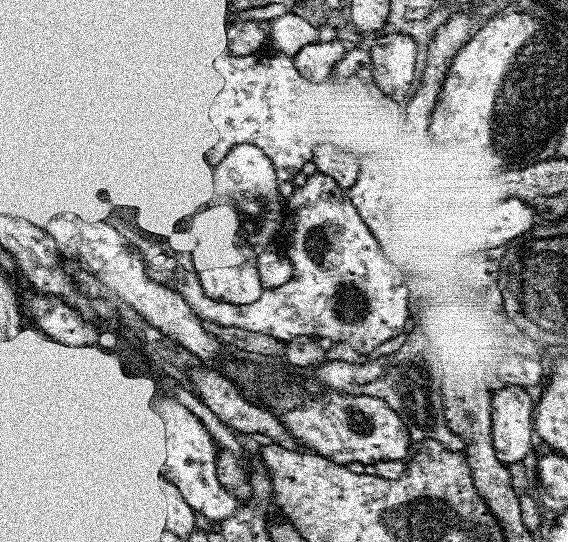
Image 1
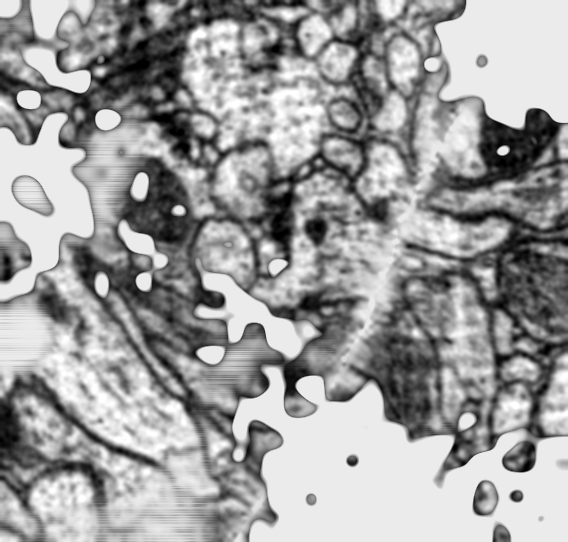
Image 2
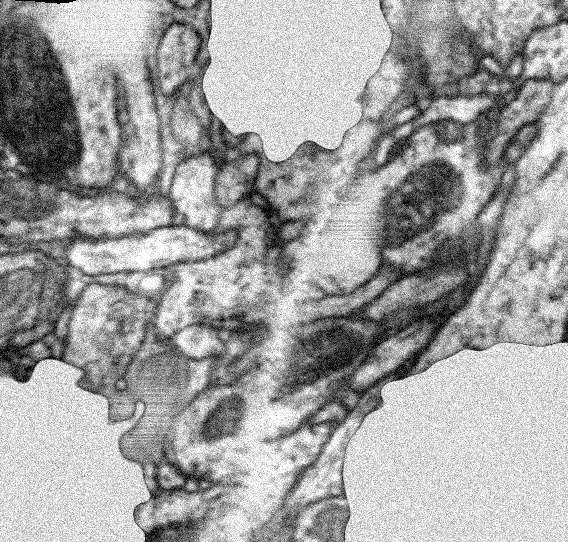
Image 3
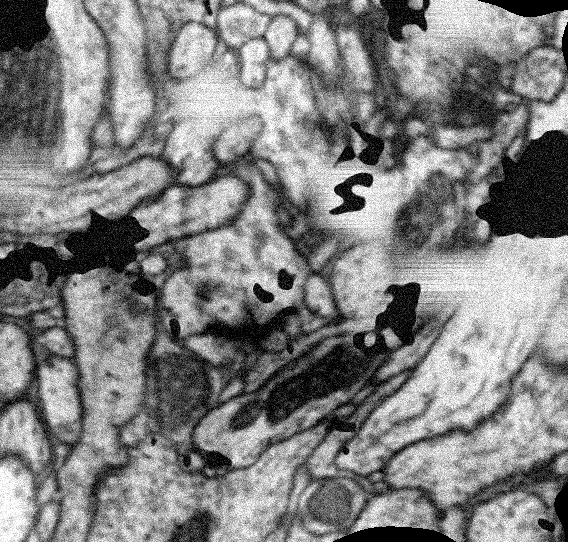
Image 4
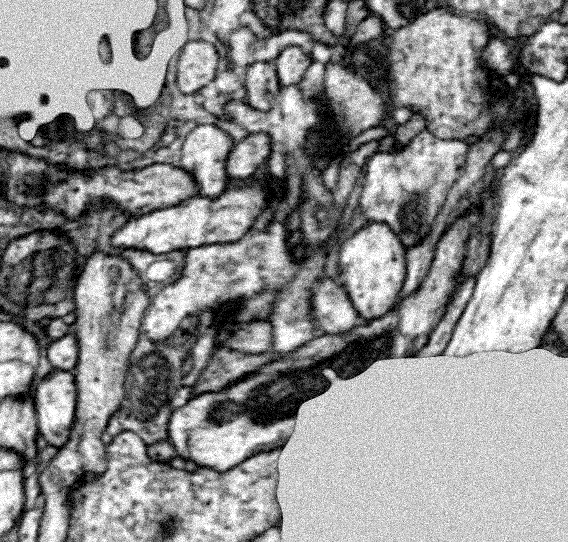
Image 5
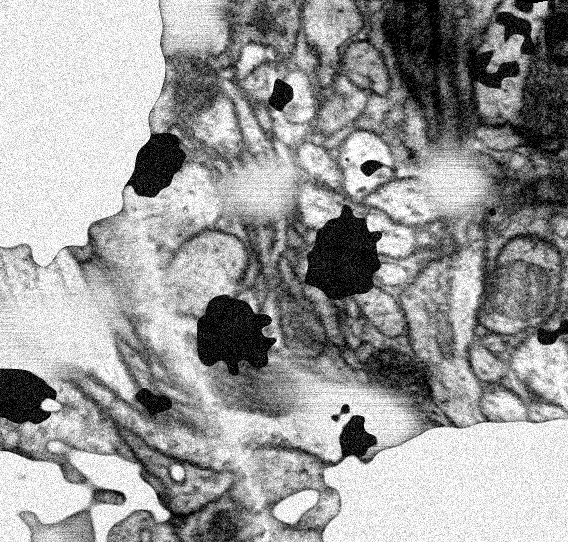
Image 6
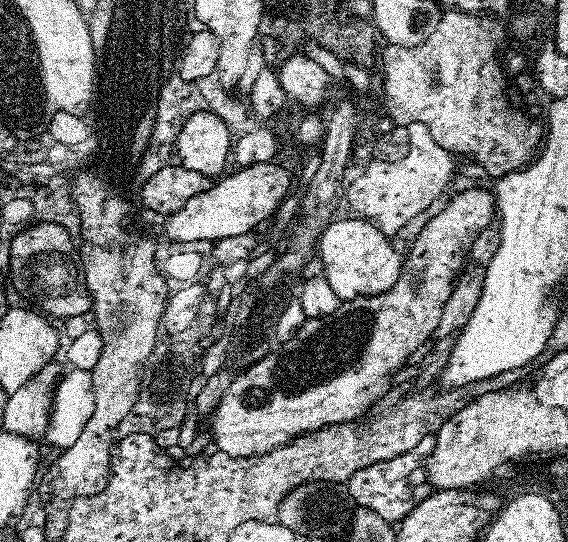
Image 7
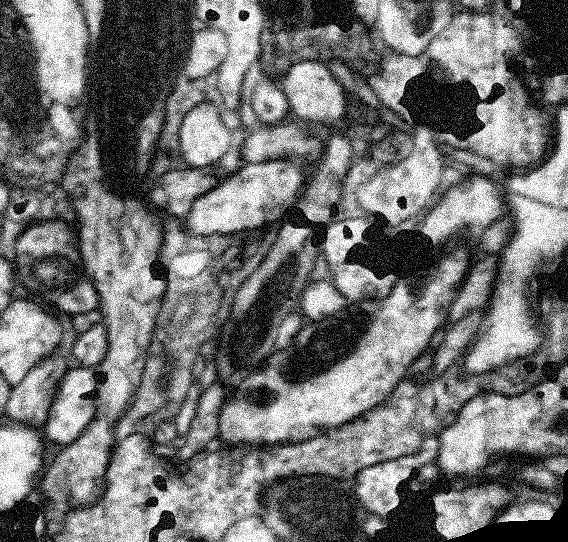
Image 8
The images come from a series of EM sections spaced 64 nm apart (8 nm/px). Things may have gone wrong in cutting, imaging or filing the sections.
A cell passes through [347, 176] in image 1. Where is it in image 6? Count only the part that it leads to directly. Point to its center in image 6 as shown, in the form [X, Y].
[313, 160]

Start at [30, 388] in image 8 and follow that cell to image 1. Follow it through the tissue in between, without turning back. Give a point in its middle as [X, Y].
[561, 481]

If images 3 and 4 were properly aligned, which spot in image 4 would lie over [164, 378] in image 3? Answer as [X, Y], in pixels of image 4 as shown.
[185, 381]

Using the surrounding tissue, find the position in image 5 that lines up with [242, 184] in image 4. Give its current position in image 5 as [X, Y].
[250, 202]

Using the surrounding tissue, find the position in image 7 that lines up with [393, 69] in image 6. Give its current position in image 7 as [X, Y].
[169, 62]

